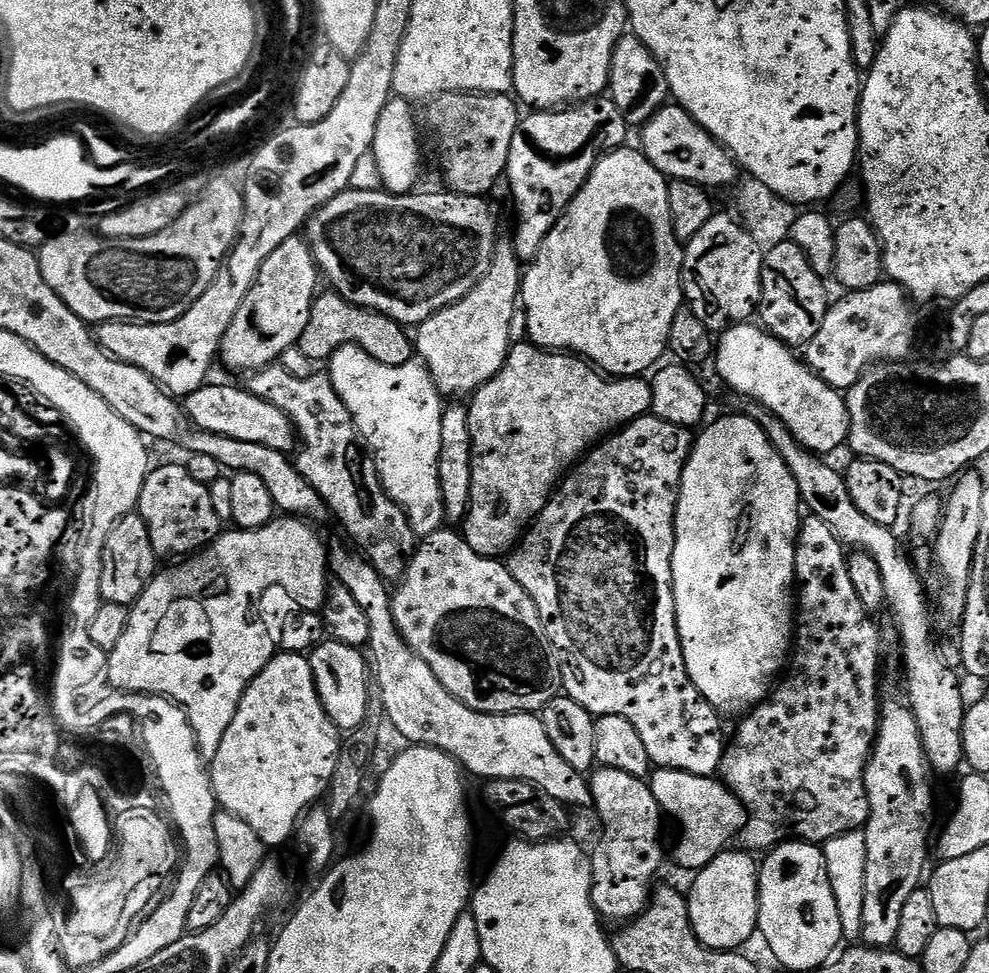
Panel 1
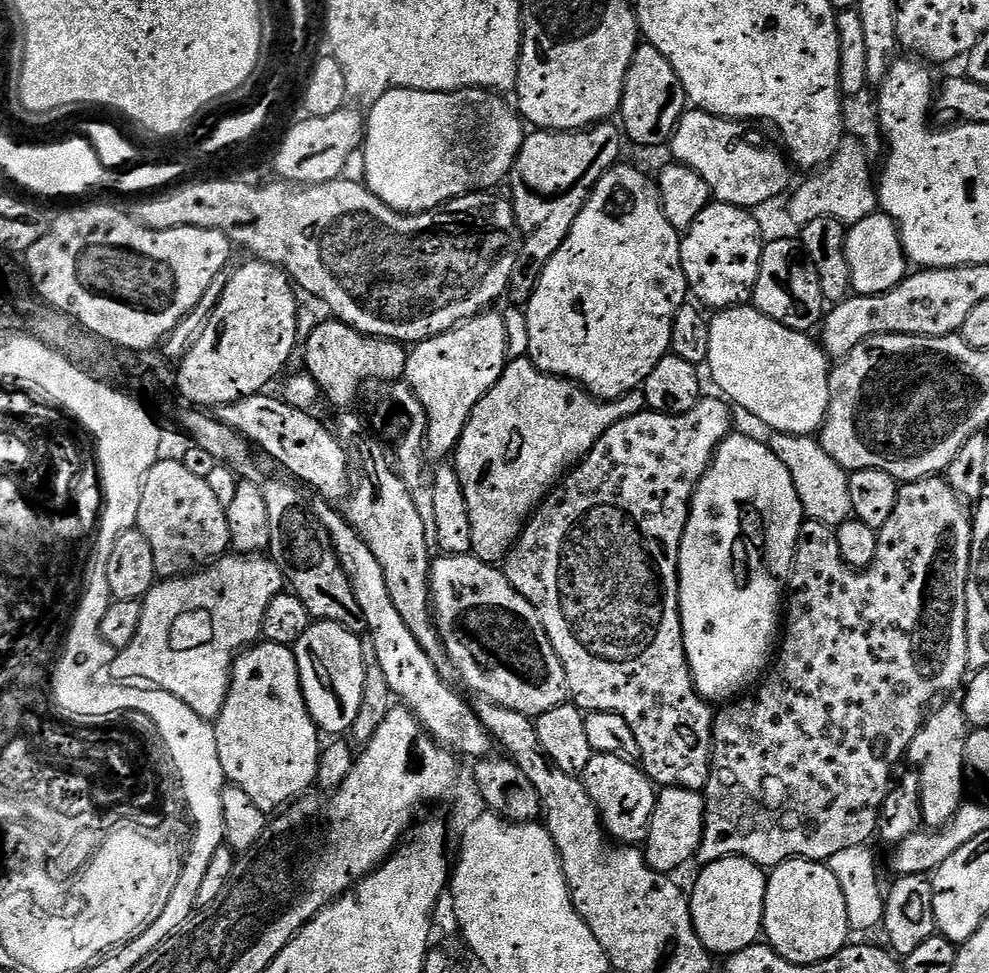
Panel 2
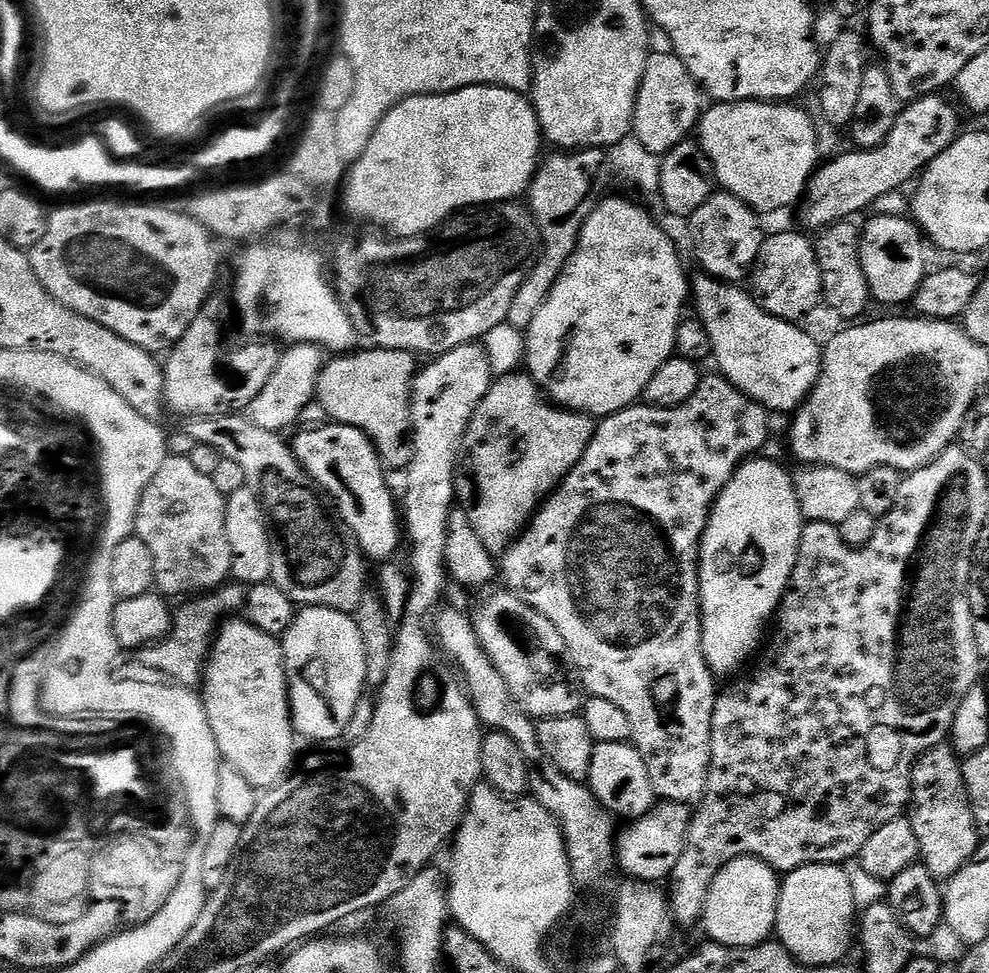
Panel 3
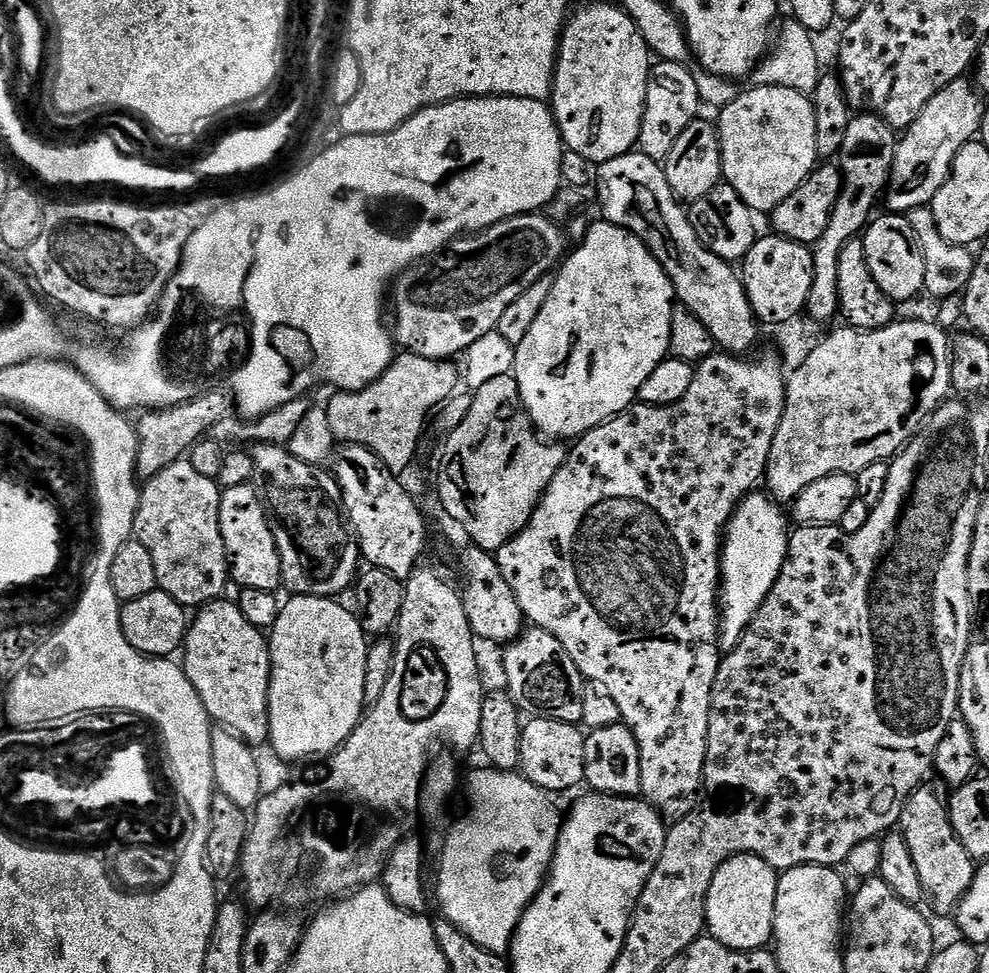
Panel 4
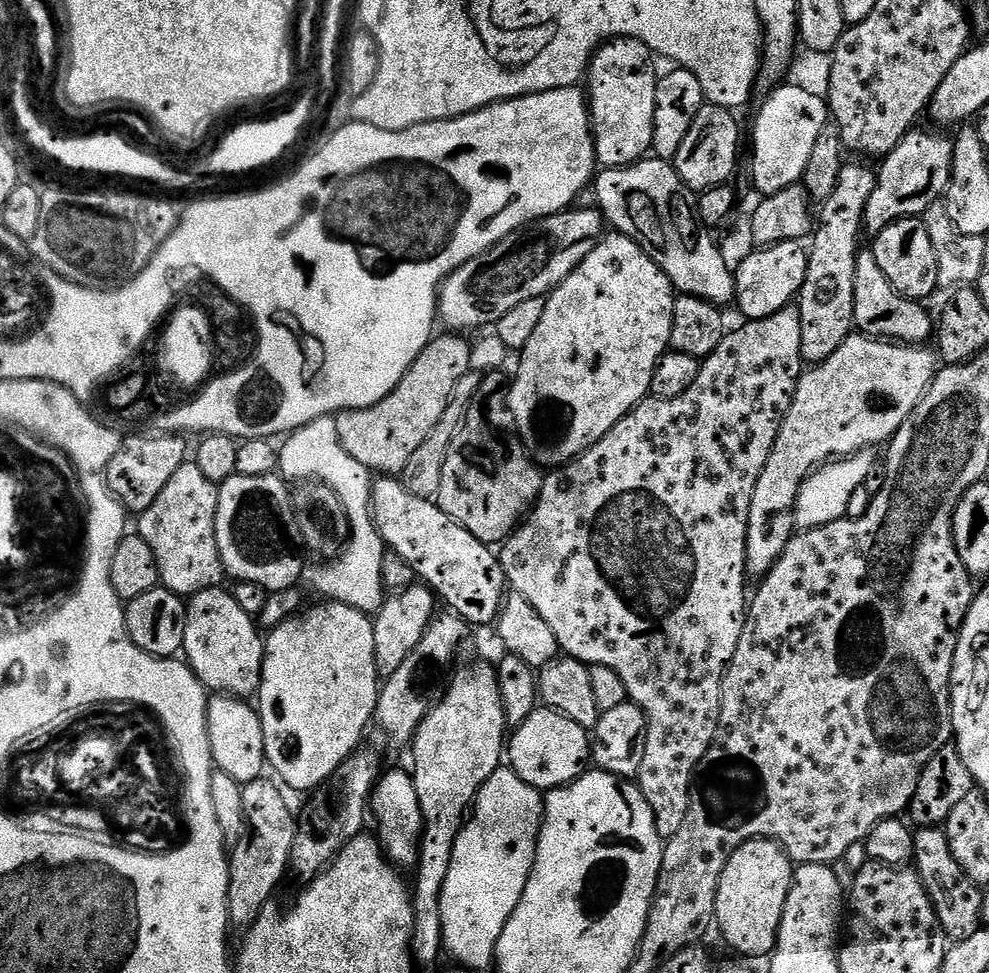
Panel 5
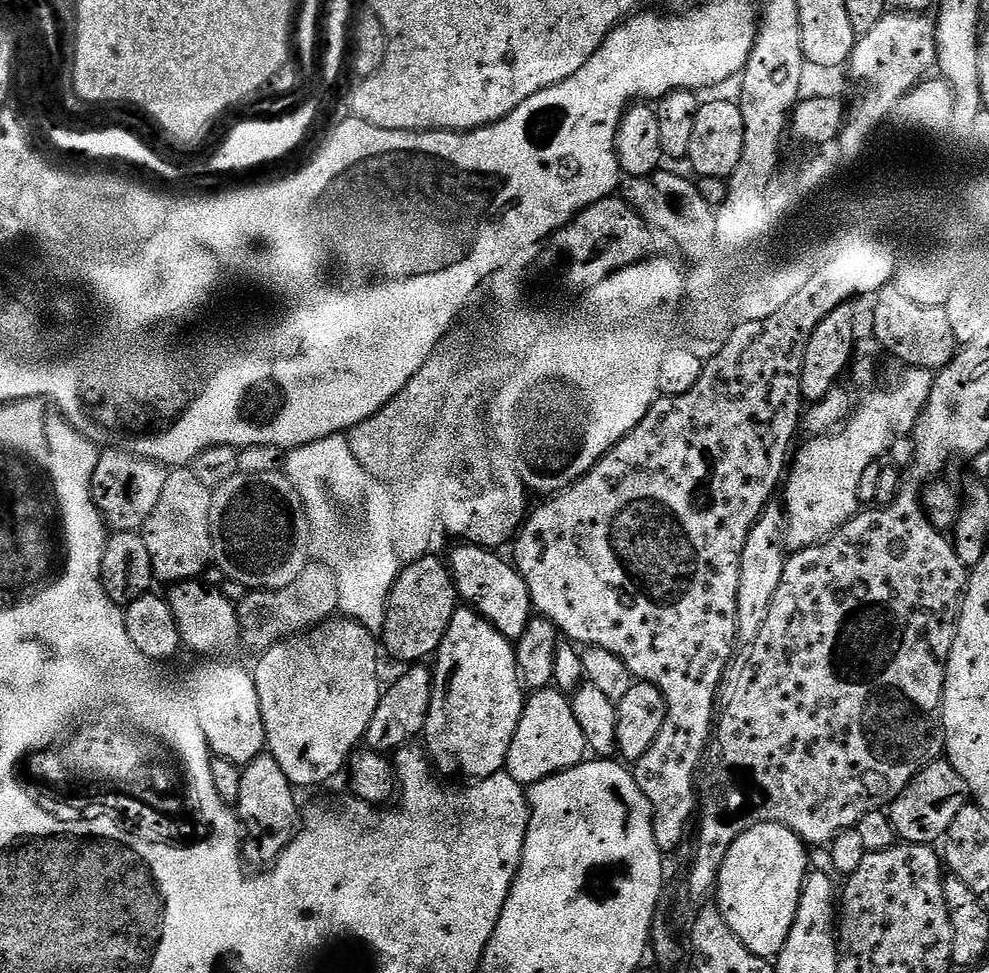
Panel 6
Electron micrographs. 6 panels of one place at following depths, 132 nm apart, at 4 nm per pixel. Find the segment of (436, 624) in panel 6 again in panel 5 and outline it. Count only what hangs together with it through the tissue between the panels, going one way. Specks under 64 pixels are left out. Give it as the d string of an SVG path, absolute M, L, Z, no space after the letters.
M415 582L408 588L393 591L385 599L382 607L374 613L372 629L374 630L374 662L376 671L381 677L387 678L410 658L414 646L422 642L433 616L437 615L438 597L427 584Z

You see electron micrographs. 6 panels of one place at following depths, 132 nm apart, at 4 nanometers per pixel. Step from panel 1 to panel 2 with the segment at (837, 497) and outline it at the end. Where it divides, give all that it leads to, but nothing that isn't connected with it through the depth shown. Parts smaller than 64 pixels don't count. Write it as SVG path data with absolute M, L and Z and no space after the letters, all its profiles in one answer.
M959 703L933 707L924 717L924 724L918 730L914 742L910 742L907 763L916 767L920 775L918 791L920 794L920 815L923 823L932 830L942 830L956 819L960 807L966 802L964 796L964 751L966 738L970 731L968 719Z

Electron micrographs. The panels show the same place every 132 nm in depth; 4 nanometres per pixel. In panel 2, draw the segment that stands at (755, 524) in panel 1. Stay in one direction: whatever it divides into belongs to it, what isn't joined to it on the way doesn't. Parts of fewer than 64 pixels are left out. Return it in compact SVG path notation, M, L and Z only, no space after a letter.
M728 435L716 449L716 457L692 499L692 511L680 547L680 621L684 649L696 693L709 702L735 701L769 671L782 632L782 605L792 579L798 534L806 519L798 490L794 490L794 478L778 462L771 447L752 436L736 435Z

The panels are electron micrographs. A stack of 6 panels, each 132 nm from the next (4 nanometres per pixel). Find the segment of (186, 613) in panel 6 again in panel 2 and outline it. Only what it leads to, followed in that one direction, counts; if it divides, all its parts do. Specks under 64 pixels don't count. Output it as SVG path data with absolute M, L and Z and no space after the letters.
M257 642L236 657L232 663L232 681L228 684L228 693L214 727L225 781L243 790L250 802L254 802L254 806L261 808L264 813L272 814L283 809L303 797L308 787L311 789L315 785L322 751L322 733L313 722L304 701L296 653L289 645Z

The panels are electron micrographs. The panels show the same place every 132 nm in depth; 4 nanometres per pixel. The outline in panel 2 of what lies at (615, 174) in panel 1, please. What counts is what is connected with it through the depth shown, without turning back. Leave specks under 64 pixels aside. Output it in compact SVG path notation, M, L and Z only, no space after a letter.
M613 166L600 181L594 186L586 206L582 206L582 214L574 218L574 226L570 226L570 234L566 234L566 242L558 246L558 254L550 258L546 270L542 270L542 278L538 282L536 292L527 302L526 313L529 328L529 348L527 359L551 376L560 376L564 380L573 380L580 387L591 392L597 400L619 400L627 392L637 391L643 385L644 380L662 362L664 356L670 352L670 330L674 322L674 314L689 299L688 283L682 270L682 254L680 253L681 233L670 226L666 219L664 207L660 201L660 190L655 179L652 180L644 172L636 168L620 168Z

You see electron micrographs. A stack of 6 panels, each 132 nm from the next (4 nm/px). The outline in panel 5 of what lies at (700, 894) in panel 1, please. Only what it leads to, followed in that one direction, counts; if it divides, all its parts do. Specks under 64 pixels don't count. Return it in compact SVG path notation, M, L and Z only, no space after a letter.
M748 840L726 862L716 887L715 927L744 956L771 957L776 950L786 898L792 889L794 865L774 840Z

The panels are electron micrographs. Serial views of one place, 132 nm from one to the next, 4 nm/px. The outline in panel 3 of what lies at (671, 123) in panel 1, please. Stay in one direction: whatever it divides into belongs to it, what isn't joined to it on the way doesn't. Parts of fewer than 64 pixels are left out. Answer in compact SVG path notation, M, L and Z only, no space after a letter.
M742 100L734 103L726 104L723 102L713 103L710 110L705 109L700 117L698 125L698 143L704 149L704 153L708 156L708 160L712 164L713 175L723 191L731 193L732 196L739 198L744 204L748 204L753 211L763 214L776 209L793 207L804 195L804 191L812 179L812 173L816 170L820 153L818 150L817 132L814 126L814 119L811 113L806 113L802 109L796 107L798 105L788 102L767 102L756 100Z

